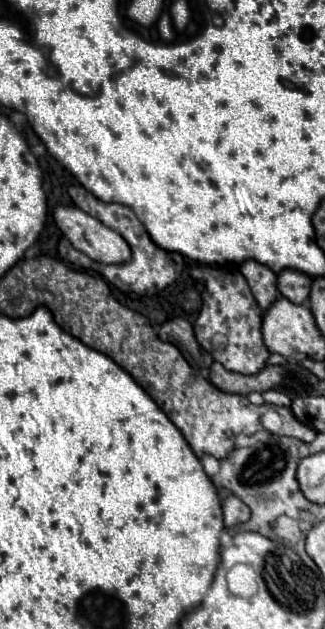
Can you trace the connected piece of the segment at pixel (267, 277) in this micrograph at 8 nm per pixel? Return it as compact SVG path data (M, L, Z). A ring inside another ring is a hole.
M257 261L241 263L241 273L247 279L259 307L267 309L277 299L277 275Z

